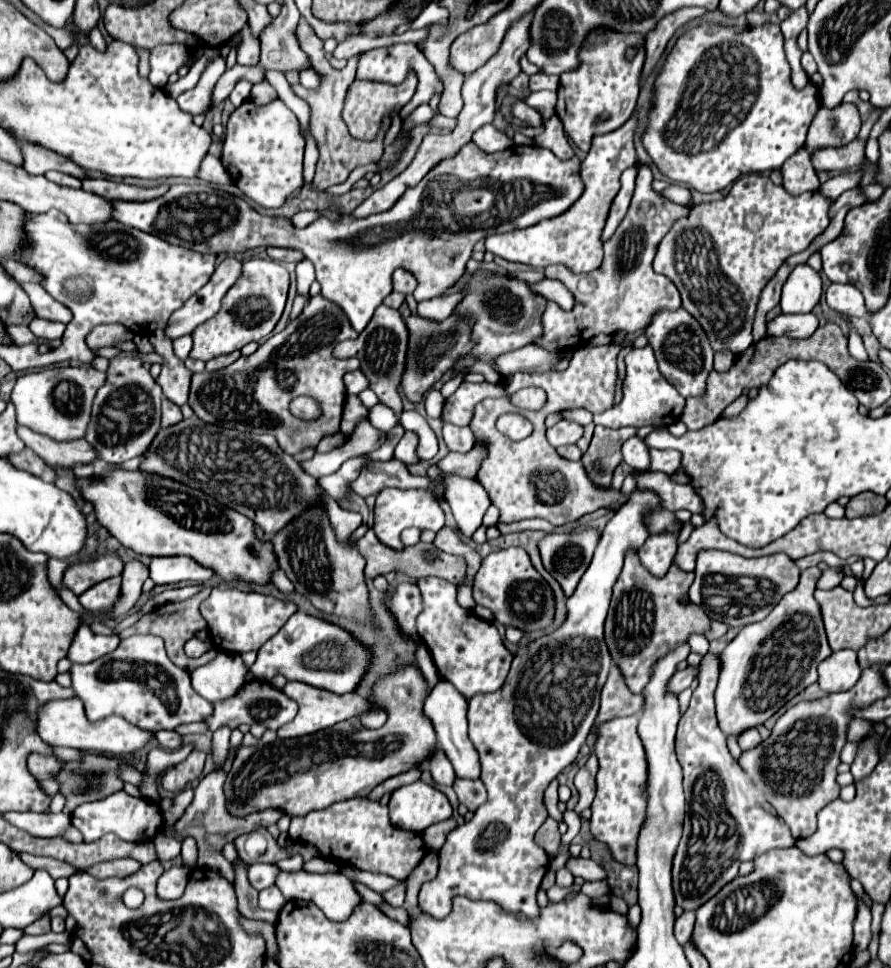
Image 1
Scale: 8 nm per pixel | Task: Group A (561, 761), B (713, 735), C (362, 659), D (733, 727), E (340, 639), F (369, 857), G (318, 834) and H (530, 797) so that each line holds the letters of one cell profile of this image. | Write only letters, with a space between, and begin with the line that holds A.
A H
B
C E
D
F G

